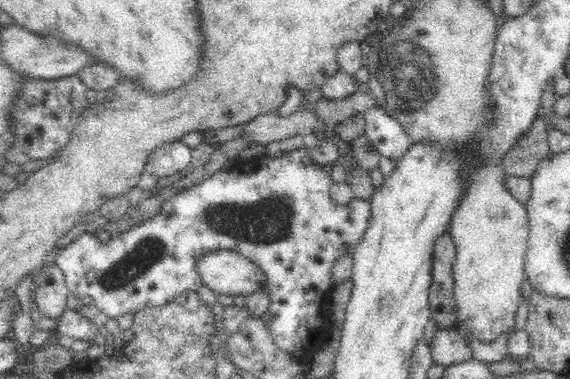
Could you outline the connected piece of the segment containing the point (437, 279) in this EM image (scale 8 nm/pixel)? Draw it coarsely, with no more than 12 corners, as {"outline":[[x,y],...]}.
{"outline":[[448,232],[432,243],[430,318],[451,327],[452,263],[456,248]]}

